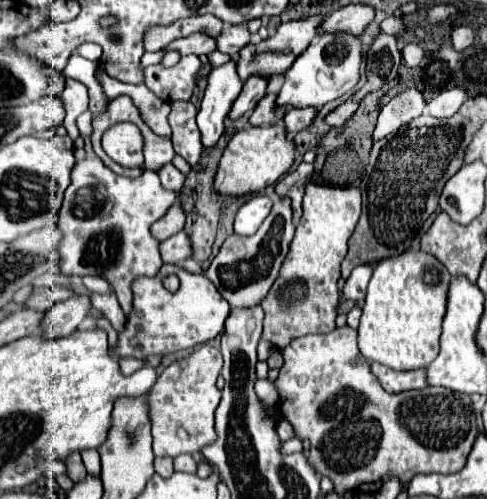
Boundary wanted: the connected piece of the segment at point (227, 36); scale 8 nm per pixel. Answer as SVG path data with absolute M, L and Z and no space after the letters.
M226 25L216 41L218 51L228 53L232 59L238 59L238 51L250 43L250 31L246 25Z

